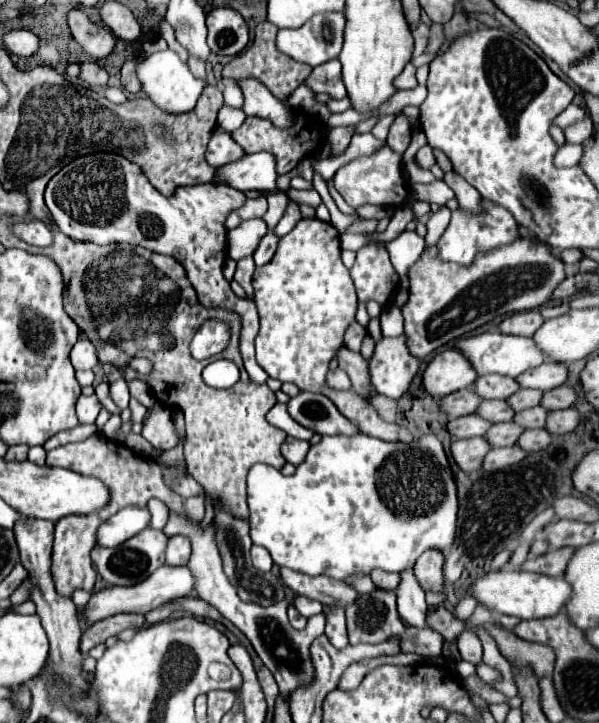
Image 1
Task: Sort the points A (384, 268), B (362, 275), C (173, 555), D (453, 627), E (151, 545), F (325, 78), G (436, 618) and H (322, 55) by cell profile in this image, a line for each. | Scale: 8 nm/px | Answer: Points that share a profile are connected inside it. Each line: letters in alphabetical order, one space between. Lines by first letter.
A B
C
D G
E
F
H

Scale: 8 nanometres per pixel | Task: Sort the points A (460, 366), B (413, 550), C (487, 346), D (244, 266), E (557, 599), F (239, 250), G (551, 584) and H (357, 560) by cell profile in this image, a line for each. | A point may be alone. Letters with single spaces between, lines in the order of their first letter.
A
B H
C
D
E G
F

